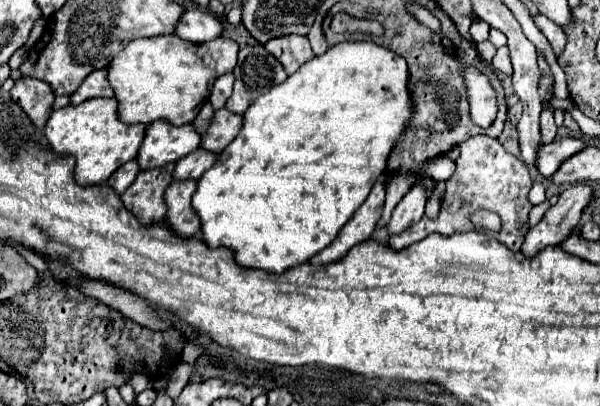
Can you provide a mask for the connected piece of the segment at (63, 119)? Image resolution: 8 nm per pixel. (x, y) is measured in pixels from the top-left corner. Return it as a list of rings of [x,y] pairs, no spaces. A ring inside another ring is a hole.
[[[94,98],[84,104],[70,104],[54,110],[46,124],[46,138],[54,152],[72,154],[76,158],[76,180],[82,186],[104,184],[122,164],[136,158],[136,148],[144,140],[144,124],[124,124],[118,118],[116,98]]]

